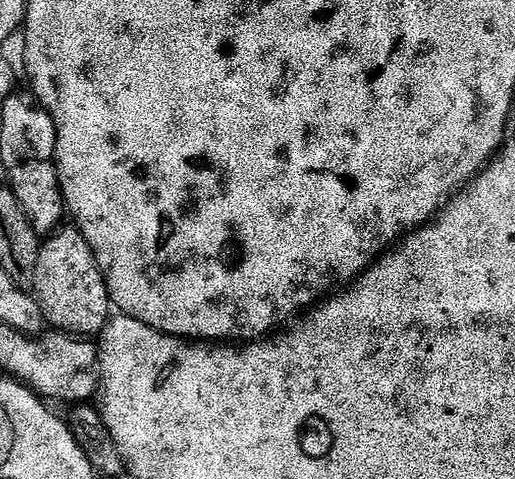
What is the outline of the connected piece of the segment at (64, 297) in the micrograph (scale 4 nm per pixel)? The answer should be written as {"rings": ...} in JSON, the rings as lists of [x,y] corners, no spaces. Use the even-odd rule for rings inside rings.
{"rings":[[[61,226],[43,240],[34,294],[36,304],[44,314],[45,324],[57,332],[77,337],[96,337],[108,324],[108,286],[104,284],[104,275],[96,263],[92,246],[79,227]]]}

